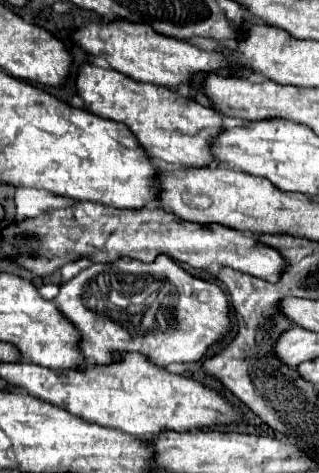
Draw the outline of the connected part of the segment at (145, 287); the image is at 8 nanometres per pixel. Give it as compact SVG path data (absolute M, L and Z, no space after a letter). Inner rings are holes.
M163 255L153 263L141 263L135 259L95 263L77 277L65 281L53 303L81 331L83 339L79 347L95 365L109 365L117 361L115 353L131 351L151 357L151 361L161 367L201 361L207 355L207 349L233 329L227 293L215 283L189 275L175 261L165 261ZM167 263L169 269L165 269ZM157 279L175 289L173 311L169 317L175 325L169 325L165 331L157 331Z

